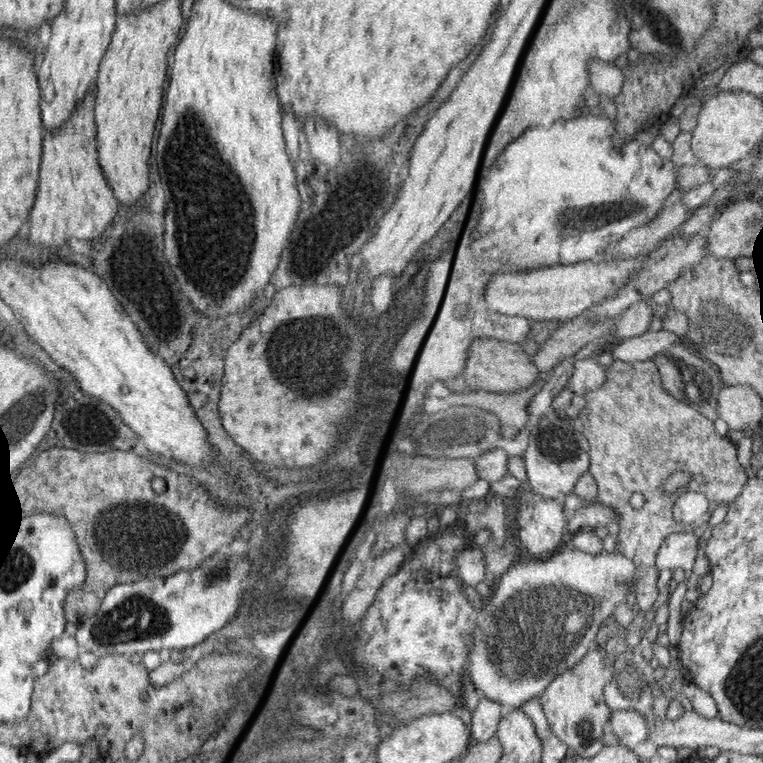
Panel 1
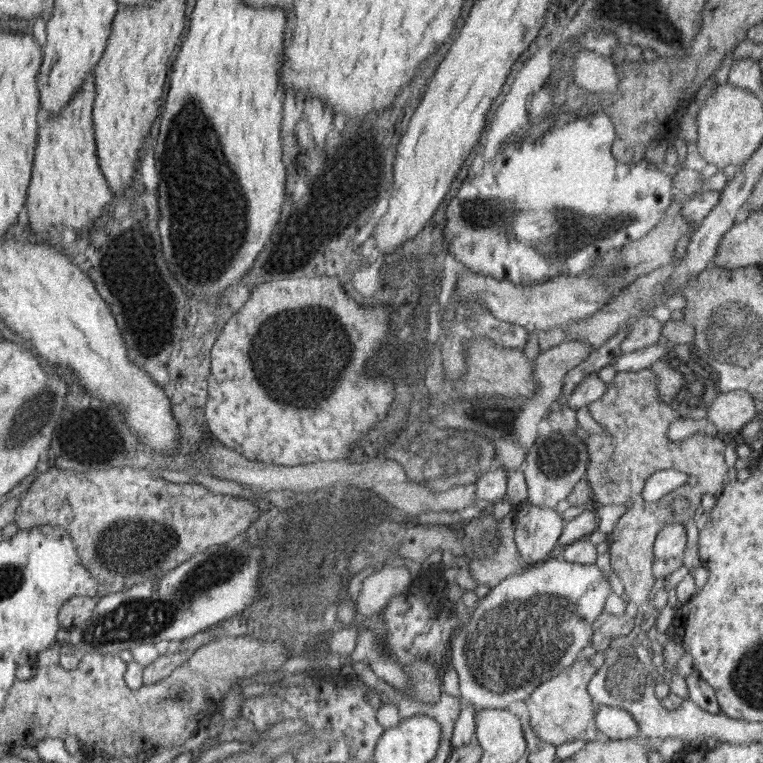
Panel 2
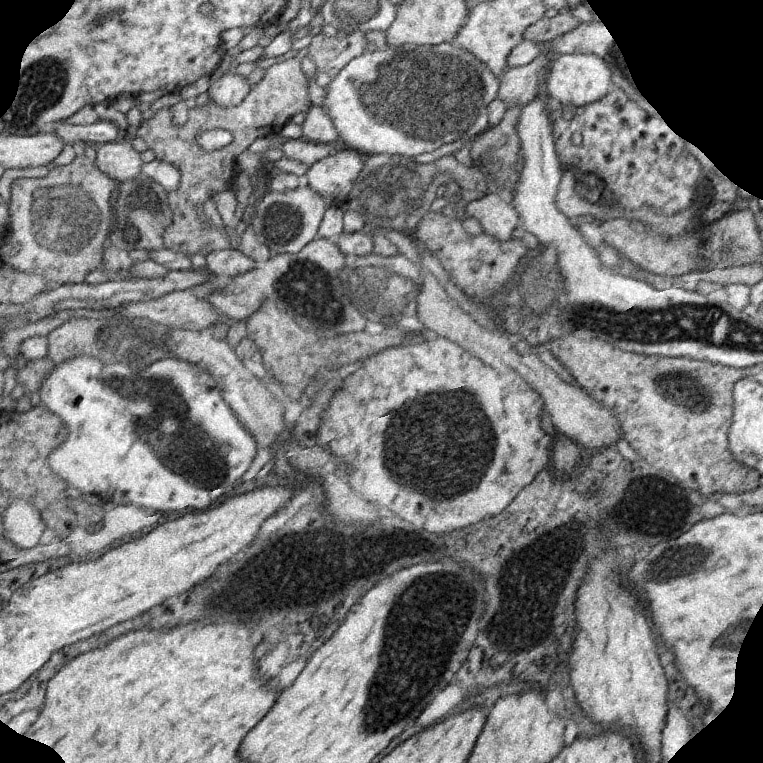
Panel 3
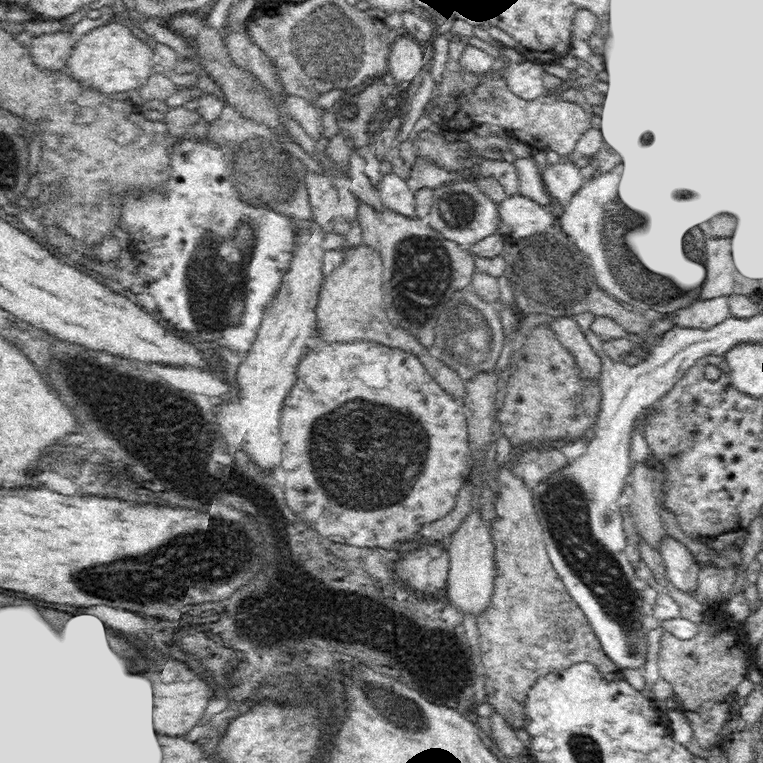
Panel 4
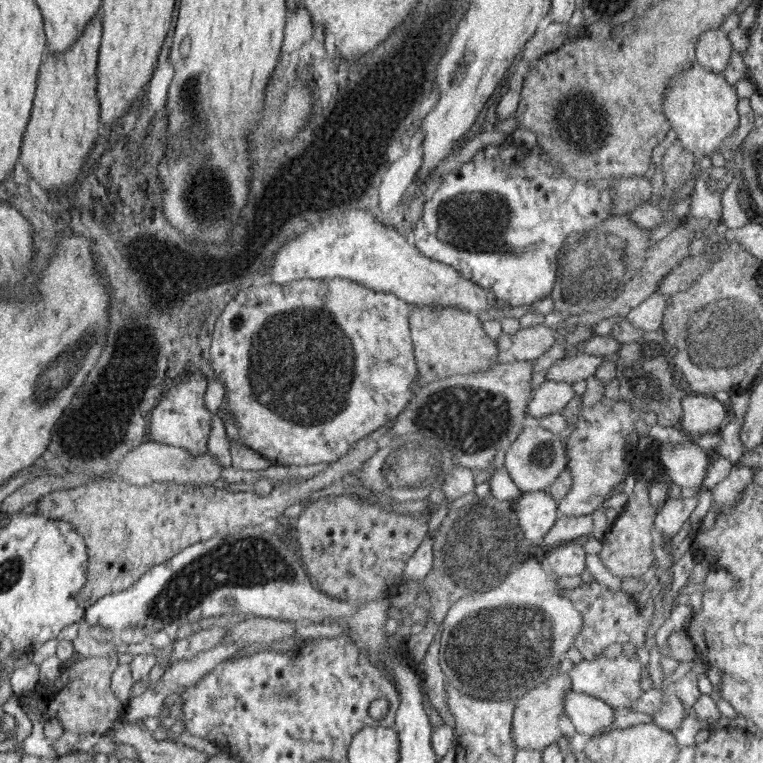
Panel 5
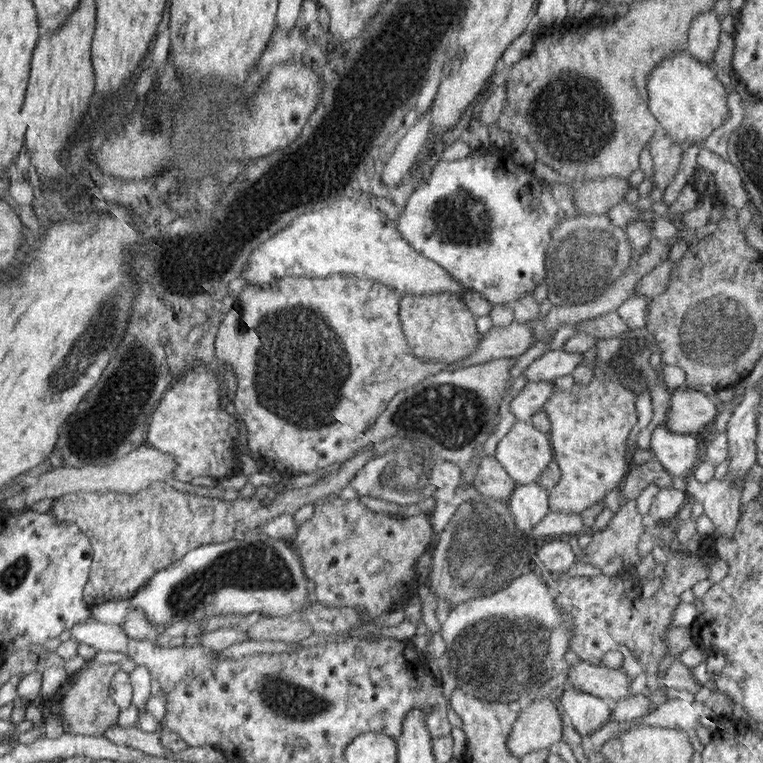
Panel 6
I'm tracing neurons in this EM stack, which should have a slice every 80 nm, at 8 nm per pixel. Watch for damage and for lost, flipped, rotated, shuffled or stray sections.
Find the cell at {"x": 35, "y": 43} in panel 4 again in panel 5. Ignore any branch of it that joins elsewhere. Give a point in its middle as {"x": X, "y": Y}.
{"x": 714, "y": 47}

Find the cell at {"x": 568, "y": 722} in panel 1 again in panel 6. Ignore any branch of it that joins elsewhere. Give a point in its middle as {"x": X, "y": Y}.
{"x": 538, "y": 727}

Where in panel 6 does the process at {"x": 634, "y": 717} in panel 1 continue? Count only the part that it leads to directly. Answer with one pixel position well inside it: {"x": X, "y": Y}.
{"x": 589, "y": 713}

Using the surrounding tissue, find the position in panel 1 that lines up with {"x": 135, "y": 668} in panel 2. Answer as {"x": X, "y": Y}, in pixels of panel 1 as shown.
{"x": 146, "y": 670}

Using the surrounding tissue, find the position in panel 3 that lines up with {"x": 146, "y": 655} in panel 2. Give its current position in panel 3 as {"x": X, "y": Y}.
{"x": 739, "y": 296}

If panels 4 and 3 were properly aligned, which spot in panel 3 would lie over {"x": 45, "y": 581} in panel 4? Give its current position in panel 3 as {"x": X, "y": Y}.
{"x": 345, "y": 761}

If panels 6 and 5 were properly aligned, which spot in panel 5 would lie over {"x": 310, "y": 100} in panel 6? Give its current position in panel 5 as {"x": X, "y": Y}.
{"x": 315, "y": 104}

